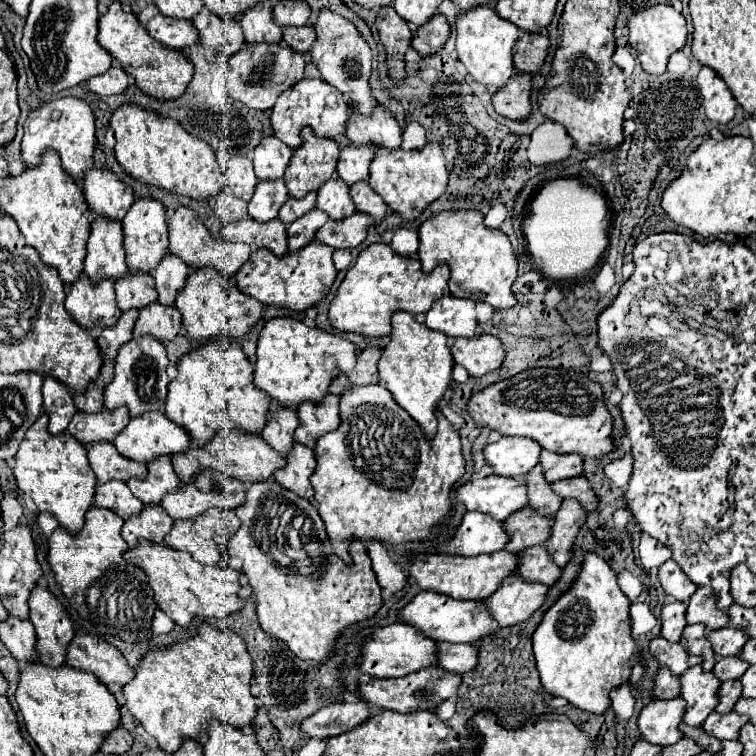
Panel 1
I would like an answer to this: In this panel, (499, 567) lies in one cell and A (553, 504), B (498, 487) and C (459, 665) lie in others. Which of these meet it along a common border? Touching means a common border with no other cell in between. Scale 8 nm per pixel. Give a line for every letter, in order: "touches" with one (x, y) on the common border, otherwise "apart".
A: apart
B: apart
C: apart

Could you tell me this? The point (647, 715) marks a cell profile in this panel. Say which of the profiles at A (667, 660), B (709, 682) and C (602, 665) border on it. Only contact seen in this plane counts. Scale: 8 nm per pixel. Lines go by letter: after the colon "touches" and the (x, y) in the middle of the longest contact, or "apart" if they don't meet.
A: apart
B: touches (685, 707)
C: apart

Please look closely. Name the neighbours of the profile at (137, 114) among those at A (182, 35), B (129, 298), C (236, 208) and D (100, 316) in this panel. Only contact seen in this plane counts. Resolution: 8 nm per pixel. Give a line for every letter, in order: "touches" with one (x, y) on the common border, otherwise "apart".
A: apart
B: apart
C: touches (219, 192)
D: apart

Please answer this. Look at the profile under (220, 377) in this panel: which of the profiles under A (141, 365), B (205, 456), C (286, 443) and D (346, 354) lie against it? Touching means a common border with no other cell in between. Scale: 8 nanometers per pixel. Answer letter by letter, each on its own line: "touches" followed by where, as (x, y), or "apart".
A: touches (166, 395)
B: touches (226, 430)
C: touches (267, 420)
D: touches (256, 386)

